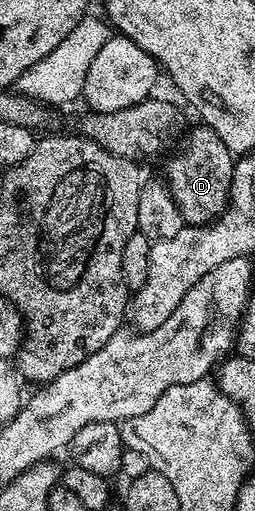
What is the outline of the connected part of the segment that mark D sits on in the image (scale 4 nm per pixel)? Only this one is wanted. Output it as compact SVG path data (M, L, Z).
M206 124L199 127L187 138L187 147L179 150L167 162L165 181L171 189L173 200L189 226L205 226L215 221L227 208L231 197L231 177L235 158L228 148Z

